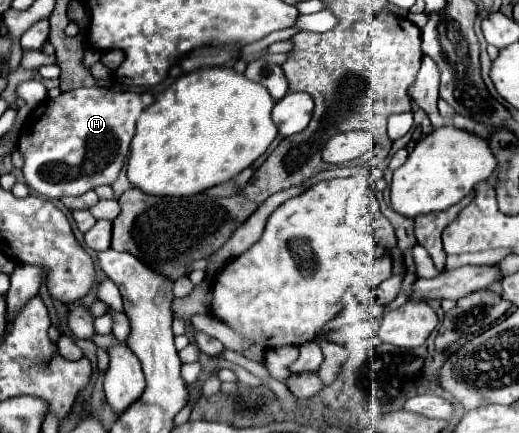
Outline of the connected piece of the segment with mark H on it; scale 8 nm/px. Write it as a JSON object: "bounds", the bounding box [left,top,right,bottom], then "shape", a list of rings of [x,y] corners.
{"bounds":[18,87,154,199],"shape":[[[80,87],[62,93],[56,99],[42,101],[24,121],[18,151],[24,157],[24,179],[26,185],[36,189],[46,199],[60,199],[64,195],[82,195],[98,185],[112,185],[126,161],[130,151],[130,141],[134,137],[134,127],[140,113],[154,103],[150,93],[114,93],[104,87]]]}

